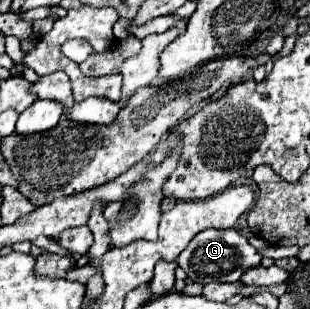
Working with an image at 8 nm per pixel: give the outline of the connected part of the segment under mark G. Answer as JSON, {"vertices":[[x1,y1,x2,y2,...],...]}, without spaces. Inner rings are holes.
{"vertices":[[203,230,199,232,187,248,179,254,177,264,187,272,187,276,193,282,209,284,211,280,223,280,223,282,239,282,241,276,261,264,261,252,237,230]]}

